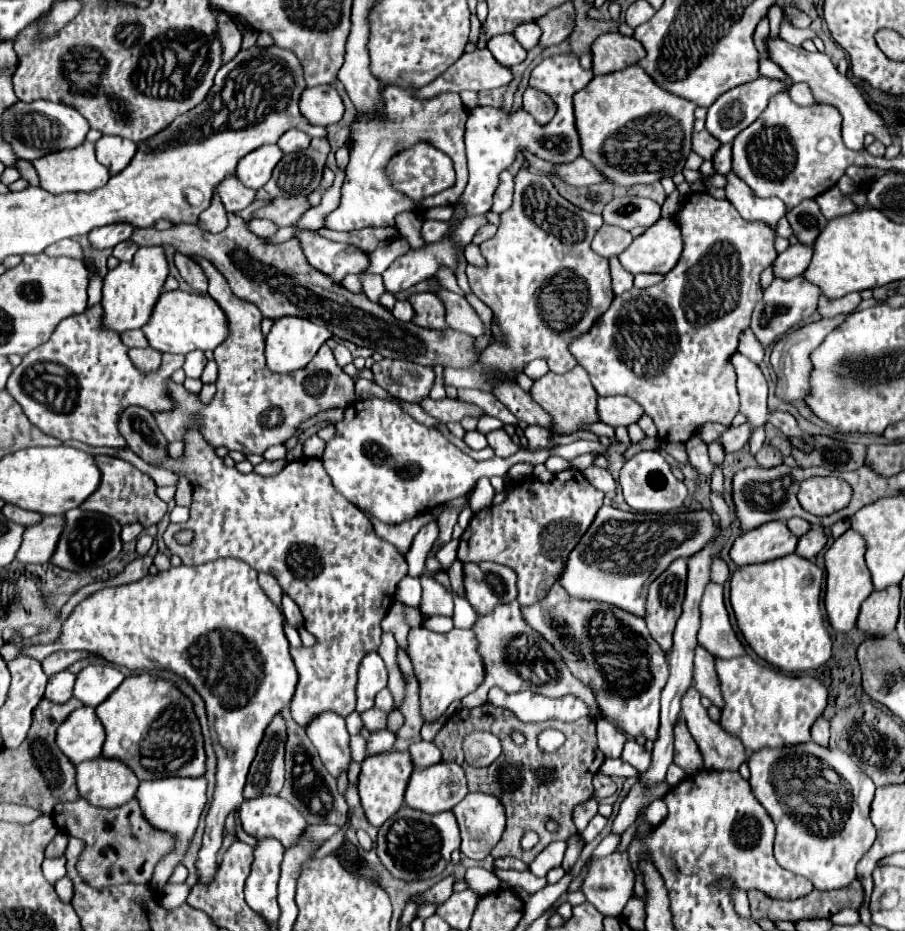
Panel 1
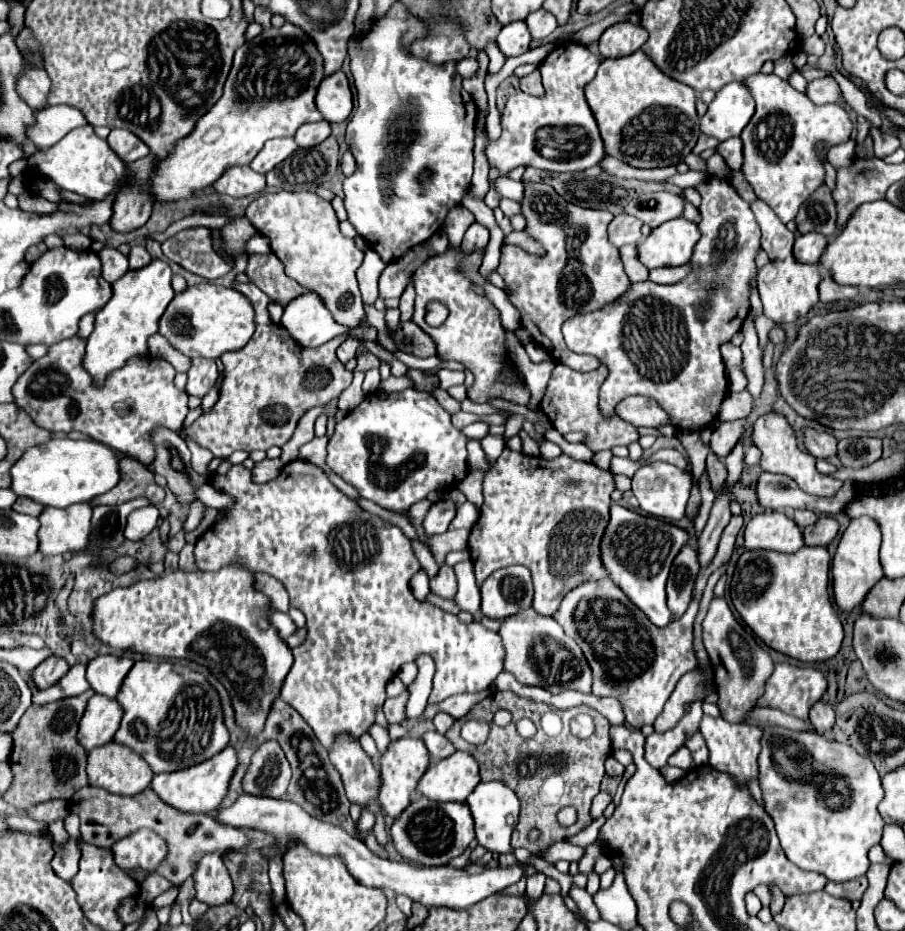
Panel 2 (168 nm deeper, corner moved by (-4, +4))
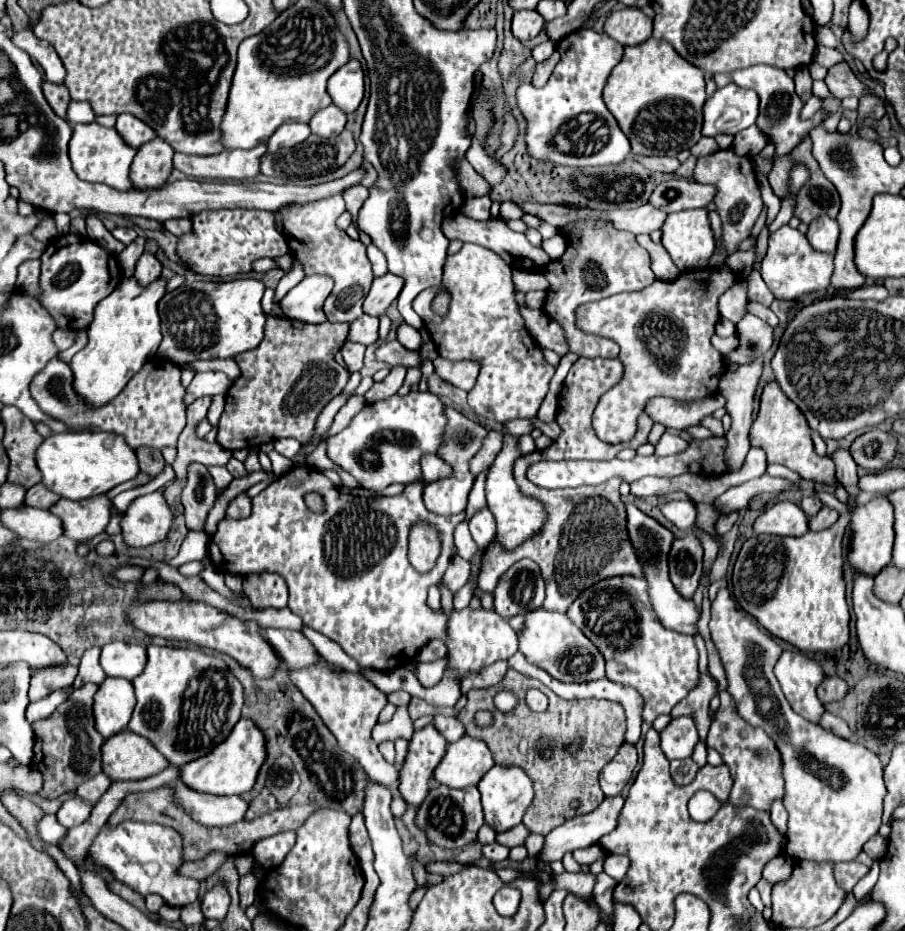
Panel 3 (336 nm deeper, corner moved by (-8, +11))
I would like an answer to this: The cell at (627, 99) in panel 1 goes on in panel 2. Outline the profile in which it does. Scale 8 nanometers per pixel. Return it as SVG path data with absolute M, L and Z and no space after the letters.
M640 49L626 57L604 59L596 79L586 85L586 99L592 107L604 145L608 147L608 155L630 163L632 167L640 169L654 169L654 167L668 167L678 165L684 161L692 147L700 137L700 119L696 113L696 91L668 75L664 75L654 61Z

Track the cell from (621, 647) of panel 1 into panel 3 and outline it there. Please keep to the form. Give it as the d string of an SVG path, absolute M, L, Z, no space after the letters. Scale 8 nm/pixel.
M612 576L606 580L600 580L588 588L588 592L580 592L580 596L572 602L568 608L568 618L596 644L596 648L602 652L606 660L606 678L624 686L632 686L640 692L644 698L644 712L642 718L646 724L652 724L652 720L660 714L668 714L674 704L678 704L690 688L696 686L698 680L698 650L692 636L684 636L680 632L666 630L658 616L654 614L650 600L646 596L646 584L642 578L634 576Z

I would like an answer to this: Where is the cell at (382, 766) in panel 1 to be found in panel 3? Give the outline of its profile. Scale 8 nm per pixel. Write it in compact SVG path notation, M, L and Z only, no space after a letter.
M432 724L416 730L408 744L408 754L400 768L398 792L408 806L420 806L428 794L434 768L446 752L446 740Z

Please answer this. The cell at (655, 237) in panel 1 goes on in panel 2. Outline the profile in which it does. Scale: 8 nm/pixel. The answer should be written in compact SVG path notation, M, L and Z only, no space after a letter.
M678 217L652 229L646 241L638 245L638 257L648 269L680 267L692 259L692 251L698 239L698 225Z

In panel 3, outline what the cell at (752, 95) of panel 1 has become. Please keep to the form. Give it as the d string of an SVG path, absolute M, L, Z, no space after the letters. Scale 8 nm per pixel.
M734 82L718 88L704 104L704 136L738 134L752 126L758 116L758 96L754 90L744 90Z

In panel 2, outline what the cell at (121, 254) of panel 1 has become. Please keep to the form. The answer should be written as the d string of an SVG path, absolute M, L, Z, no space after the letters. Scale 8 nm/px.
M140 245L132 247L132 251L130 251L128 259L130 259L130 269L132 269L132 271L142 269L142 267L146 267L146 265L152 261L150 253L148 253L144 247L140 247Z

